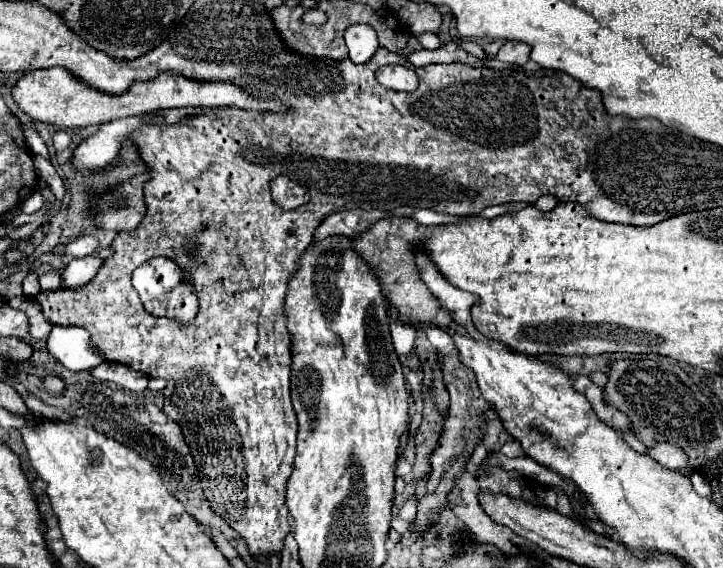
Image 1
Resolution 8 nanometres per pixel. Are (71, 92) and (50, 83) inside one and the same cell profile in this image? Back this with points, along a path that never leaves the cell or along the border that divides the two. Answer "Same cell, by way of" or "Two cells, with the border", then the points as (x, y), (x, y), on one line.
Same cell, by way of (60, 85)

